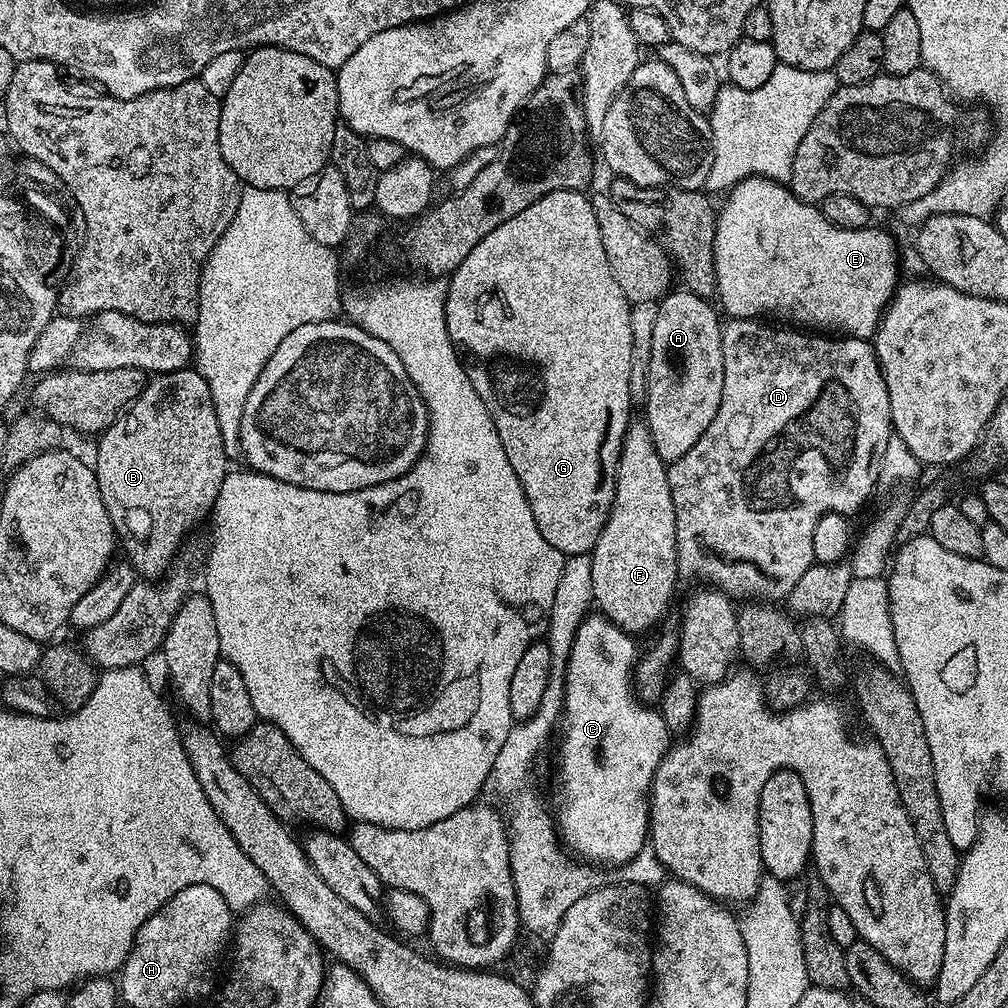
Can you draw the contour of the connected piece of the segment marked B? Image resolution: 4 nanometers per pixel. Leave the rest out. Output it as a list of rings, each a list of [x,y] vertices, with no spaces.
[[[192,366],[153,375],[139,398],[129,404],[106,431],[99,433],[98,440],[100,445],[94,459],[98,490],[102,490],[102,502],[110,514],[122,550],[128,554],[127,561],[135,566],[141,577],[163,577],[181,555],[184,539],[204,519],[204,523],[209,519],[230,471],[222,430],[218,430],[214,398],[210,398],[206,378]]]

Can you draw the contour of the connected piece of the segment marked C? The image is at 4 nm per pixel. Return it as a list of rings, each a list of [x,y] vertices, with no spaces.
[[[603,614],[587,615],[581,625],[578,626],[577,636],[574,638],[574,646],[570,650],[566,678],[564,679],[564,715],[562,717],[564,737],[560,740],[560,805],[556,808],[554,824],[558,829],[559,835],[561,832],[564,835],[565,842],[577,852],[577,854],[575,853],[576,856],[596,866],[601,866],[600,864],[623,866],[631,862],[637,854],[645,851],[646,845],[650,840],[650,789],[652,787],[652,779],[662,762],[662,758],[668,753],[670,747],[670,733],[666,722],[661,718],[659,711],[655,707],[641,701],[634,687],[634,673],[636,671],[638,651],[636,652],[636,644],[632,640],[635,639],[629,633],[623,632],[607,616]]]

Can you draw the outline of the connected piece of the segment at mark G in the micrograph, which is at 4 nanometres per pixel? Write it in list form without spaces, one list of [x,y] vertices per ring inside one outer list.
[[[567,188],[554,190],[534,206],[522,210],[522,214],[514,214],[514,218],[506,218],[502,226],[494,226],[458,267],[450,273],[444,294],[446,310],[446,328],[456,345],[468,371],[474,390],[478,390],[478,398],[486,402],[486,410],[496,427],[498,438],[502,438],[502,450],[506,450],[506,458],[510,458],[510,466],[514,466],[514,474],[518,474],[518,482],[522,482],[526,502],[530,502],[530,514],[534,514],[534,522],[538,522],[538,530],[542,530],[542,538],[554,546],[565,558],[574,555],[591,553],[592,547],[598,542],[604,524],[614,502],[616,493],[616,471],[620,461],[620,451],[629,420],[634,416],[634,405],[630,394],[630,310],[626,294],[618,287],[614,278],[614,270],[610,270],[610,262],[606,258],[606,250],[602,247],[602,234],[598,234],[598,218],[594,218],[592,201],[583,191]]]

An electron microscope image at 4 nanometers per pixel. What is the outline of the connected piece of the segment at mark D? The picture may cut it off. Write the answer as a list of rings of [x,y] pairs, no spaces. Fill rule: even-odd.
[[[732,318],[721,327],[722,334],[722,370],[724,377],[722,378],[722,402],[718,406],[718,414],[714,414],[714,422],[710,422],[710,426],[706,426],[706,434],[702,434],[702,438],[698,438],[698,442],[694,442],[694,446],[690,446],[690,450],[686,450],[686,454],[682,454],[682,458],[671,461],[667,465],[668,481],[670,482],[670,498],[674,498],[674,522],[676,523],[676,574],[681,581],[684,580],[704,580],[700,582],[710,582],[711,587],[718,588],[727,596],[731,596],[740,602],[780,602],[787,597],[790,590],[794,590],[794,586],[798,582],[798,578],[802,578],[802,574],[806,574],[806,570],[814,562],[814,526],[818,526],[818,518],[822,518],[828,512],[837,512],[843,516],[851,517],[852,512],[856,512],[868,500],[868,495],[875,490],[876,484],[881,483],[880,467],[884,461],[886,454],[886,446],[890,442],[890,438],[894,434],[892,426],[892,415],[890,414],[890,394],[886,390],[886,382],[882,376],[880,363],[876,357],[876,349],[869,341],[859,340],[857,336],[844,336],[836,338],[840,340],[831,340],[828,334],[813,334],[808,330],[793,330],[788,326],[780,326],[784,328],[771,328],[768,322],[761,322],[756,318]],[[765,576],[764,588],[752,589],[756,580],[760,580]]]

